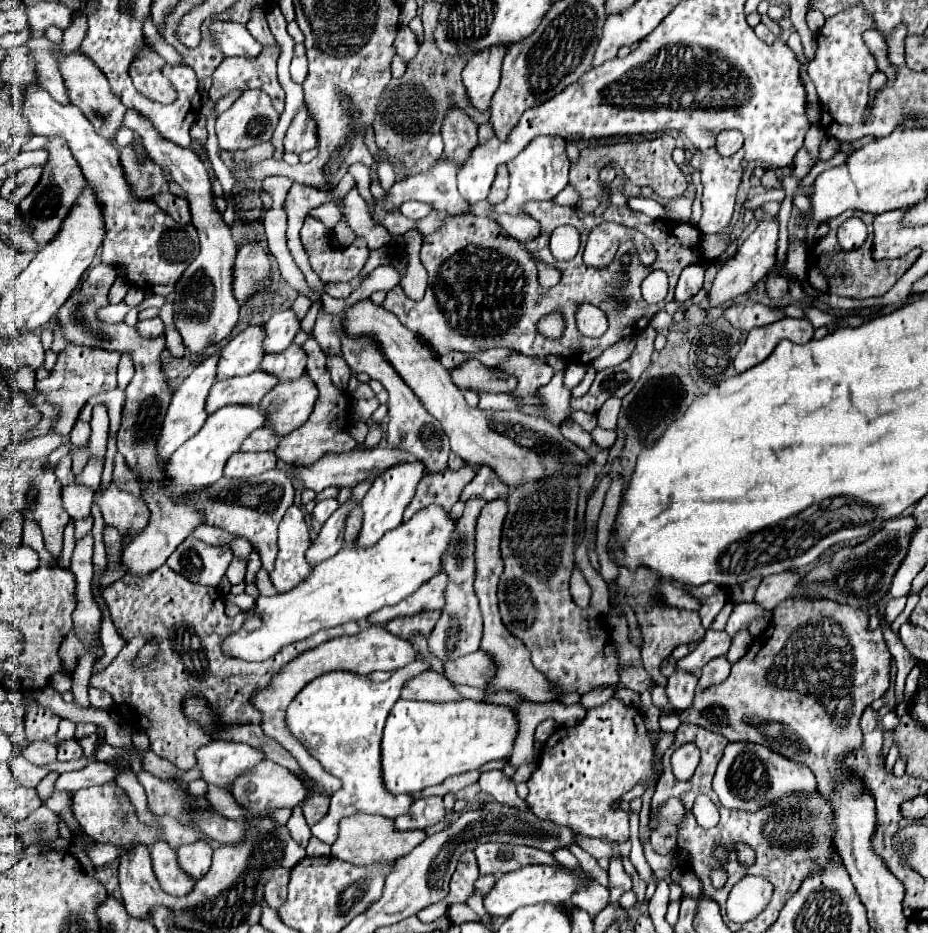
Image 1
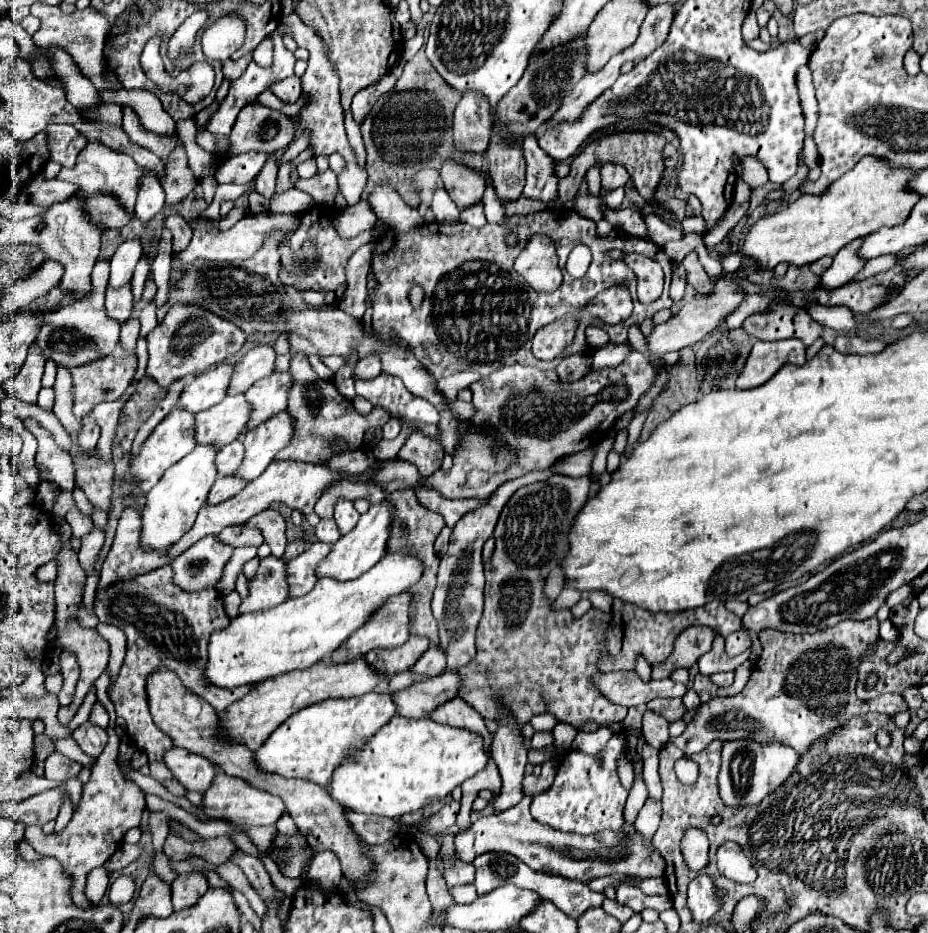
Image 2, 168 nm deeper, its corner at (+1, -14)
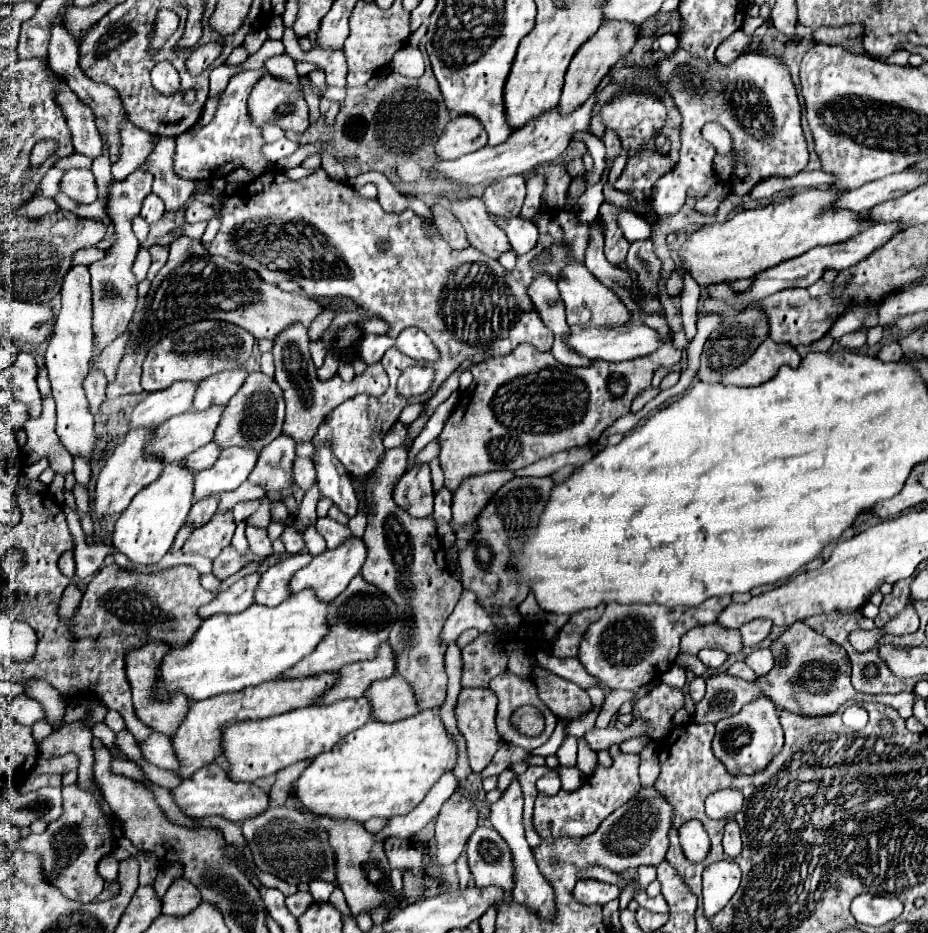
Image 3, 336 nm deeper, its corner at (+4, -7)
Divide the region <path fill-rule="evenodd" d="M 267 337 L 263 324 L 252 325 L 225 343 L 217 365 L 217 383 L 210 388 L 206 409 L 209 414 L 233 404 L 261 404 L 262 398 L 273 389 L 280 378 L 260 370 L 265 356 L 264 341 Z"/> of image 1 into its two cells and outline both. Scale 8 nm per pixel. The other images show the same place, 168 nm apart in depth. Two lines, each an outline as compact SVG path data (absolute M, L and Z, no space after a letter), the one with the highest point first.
M258 324L246 327L225 343L217 365L217 380L259 371L265 356L265 337L265 326Z
M266 371L217 380L210 388L206 409L209 414L233 404L261 404L262 398L280 382L280 378Z

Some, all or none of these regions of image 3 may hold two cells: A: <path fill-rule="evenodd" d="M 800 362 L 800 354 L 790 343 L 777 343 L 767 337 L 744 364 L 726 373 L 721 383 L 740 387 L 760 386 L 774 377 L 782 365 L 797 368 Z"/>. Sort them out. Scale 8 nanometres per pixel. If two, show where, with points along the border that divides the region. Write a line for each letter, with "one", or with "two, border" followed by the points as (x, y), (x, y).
A: one

